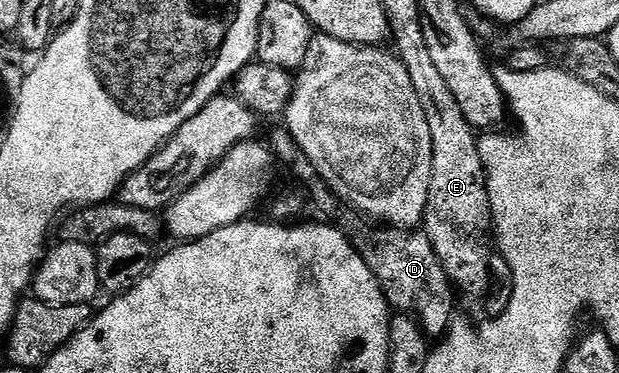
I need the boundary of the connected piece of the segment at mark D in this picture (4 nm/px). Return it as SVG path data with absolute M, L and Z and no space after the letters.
M387 226L385 230L379 233L378 243L361 244L360 250L364 261L372 269L372 273L378 279L378 284L382 287L386 299L395 312L413 315L427 336L441 337L445 335L456 315L454 312L456 292L444 265L440 265L440 257L436 255L432 241L422 229Z

